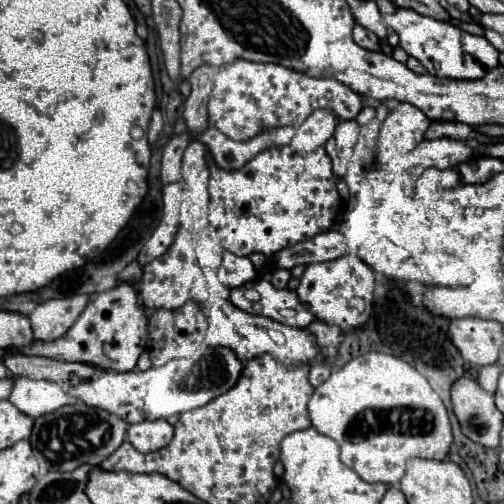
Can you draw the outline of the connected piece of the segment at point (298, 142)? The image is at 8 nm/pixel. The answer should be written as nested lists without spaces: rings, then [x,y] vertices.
[[[317,109],[297,127],[297,133],[289,145],[301,155],[313,153],[317,147],[325,145],[329,137],[333,137],[335,127],[337,127],[337,119],[331,113]]]

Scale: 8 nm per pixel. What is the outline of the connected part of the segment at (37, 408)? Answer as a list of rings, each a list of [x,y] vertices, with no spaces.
[[[17,377],[9,401],[25,415],[41,417],[45,413],[57,411],[63,405],[75,403],[75,397],[67,395],[57,383]]]

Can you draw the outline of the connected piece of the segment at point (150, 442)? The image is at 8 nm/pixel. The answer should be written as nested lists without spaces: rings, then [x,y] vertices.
[[[155,419],[155,421],[143,421],[129,425],[129,443],[141,451],[141,453],[151,453],[157,451],[173,439],[173,427],[165,419]]]

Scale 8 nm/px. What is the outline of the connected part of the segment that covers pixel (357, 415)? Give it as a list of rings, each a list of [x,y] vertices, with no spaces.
[[[379,351],[351,359],[339,371],[331,373],[331,377],[315,389],[309,401],[309,419],[319,433],[337,441],[341,449],[341,461],[355,469],[359,477],[369,483],[397,483],[405,473],[409,459],[423,457],[443,461],[447,459],[449,447],[453,443],[449,413],[427,379],[419,375],[407,361]]]

